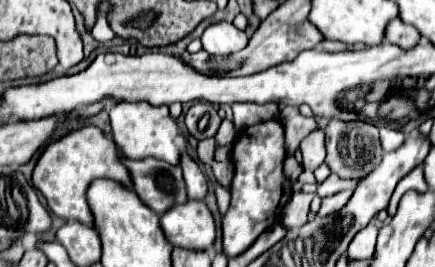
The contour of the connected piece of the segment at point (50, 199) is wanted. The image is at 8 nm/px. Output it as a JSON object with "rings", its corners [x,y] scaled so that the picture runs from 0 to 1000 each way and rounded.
{"rings":[[[195,472],[182,487],[159,494],[154,509],[117,532],[80,637],[76,637],[76,697],[94,712],[103,734],[113,787],[145,816],[145,824],[182,824],[195,846],[218,846],[214,794],[200,764],[200,712],[214,674],[264,674],[283,697],[301,697],[301,652],[292,622],[278,607],[278,584],[269,569],[269,547],[255,517],[246,517],[228,479],[218,472]]]}

